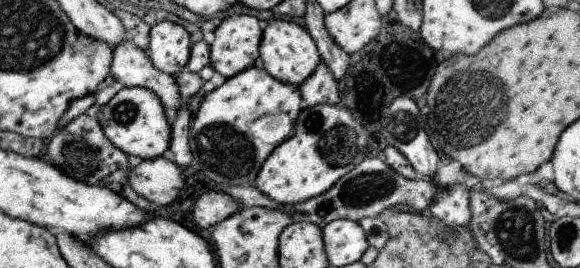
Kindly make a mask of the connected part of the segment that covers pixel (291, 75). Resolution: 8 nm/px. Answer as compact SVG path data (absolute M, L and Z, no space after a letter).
M274 17L268 21L268 26L263 30L259 53L259 65L266 69L268 74L279 81L296 86L312 75L322 61L316 43L306 28Z

